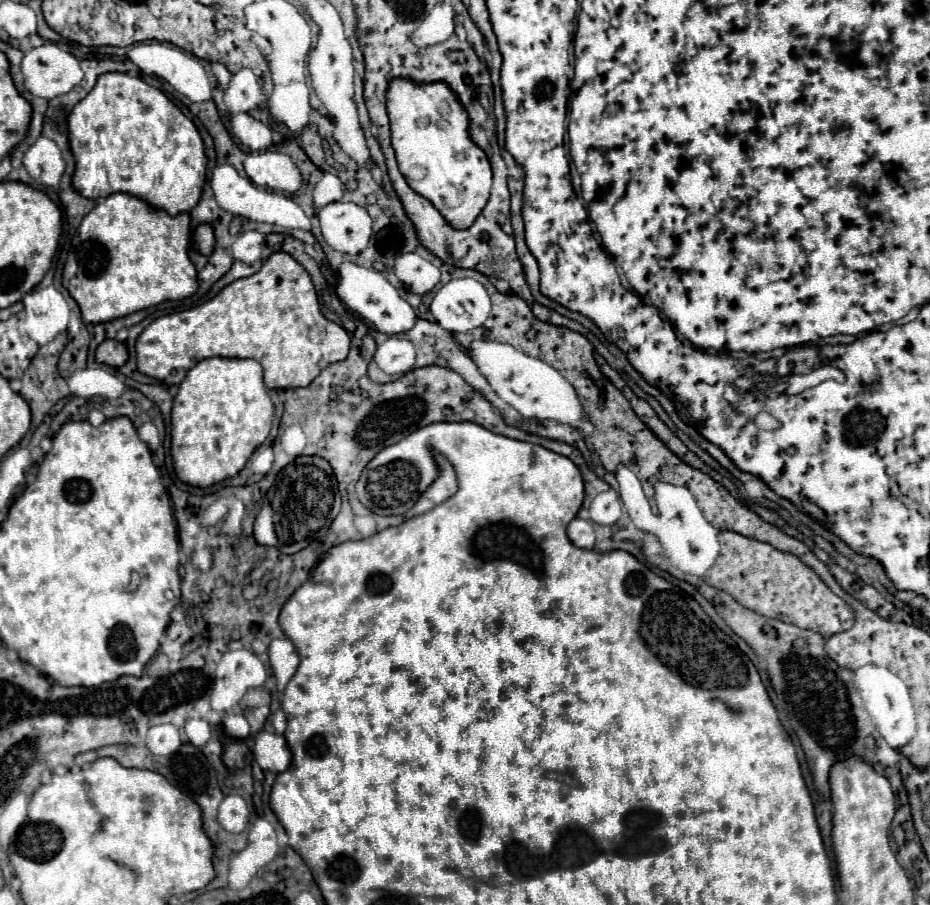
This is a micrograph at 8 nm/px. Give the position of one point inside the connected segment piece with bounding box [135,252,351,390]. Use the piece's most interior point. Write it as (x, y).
(274, 317)

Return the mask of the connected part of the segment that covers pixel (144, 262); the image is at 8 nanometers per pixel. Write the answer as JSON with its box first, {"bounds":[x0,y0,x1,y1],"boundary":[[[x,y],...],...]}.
{"bounds":[63,192,197,324],"boundary":[[[121,192],[97,200],[95,208],[83,218],[77,234],[73,236],[71,252],[63,268],[63,286],[79,304],[83,320],[87,324],[111,322],[165,300],[181,300],[191,296],[197,290],[197,270],[187,256],[189,234],[189,212],[169,216],[163,210],[149,208],[143,200]]]}

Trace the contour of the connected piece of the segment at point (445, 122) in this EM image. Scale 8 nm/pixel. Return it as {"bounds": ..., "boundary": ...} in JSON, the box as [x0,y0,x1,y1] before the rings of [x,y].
{"bounds":[387,80,493,228],"boundary":[[[393,80],[393,84],[389,84],[389,92],[387,92],[387,114],[389,114],[389,122],[391,122],[391,142],[395,148],[395,156],[397,156],[397,164],[401,174],[405,176],[407,184],[421,196],[425,196],[439,212],[441,216],[445,216],[445,220],[449,220],[449,224],[453,224],[453,228],[469,228],[477,216],[483,212],[487,200],[489,200],[489,192],[493,186],[493,170],[489,164],[489,158],[485,156],[485,152],[481,152],[481,148],[477,148],[477,144],[473,144],[473,138],[469,136],[469,114],[465,112],[465,108],[461,108],[461,104],[457,104],[457,96],[453,96],[453,88],[449,88],[449,84],[441,84],[441,82],[433,82],[433,84],[413,84],[413,80]]]}

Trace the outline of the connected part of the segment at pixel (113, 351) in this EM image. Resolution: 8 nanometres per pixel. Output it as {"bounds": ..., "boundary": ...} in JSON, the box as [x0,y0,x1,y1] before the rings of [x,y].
{"bounds":[95,340,129,368],"boundary":[[[105,340],[95,350],[95,360],[99,364],[107,364],[107,366],[113,366],[113,368],[121,368],[127,362],[127,358],[129,356],[127,356],[125,346],[117,340]]]}

